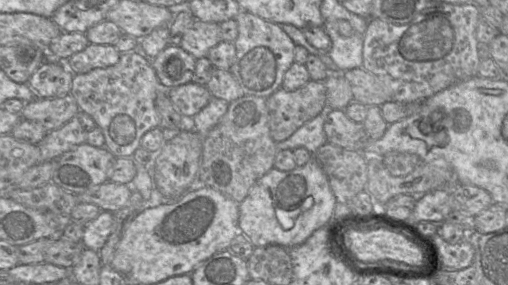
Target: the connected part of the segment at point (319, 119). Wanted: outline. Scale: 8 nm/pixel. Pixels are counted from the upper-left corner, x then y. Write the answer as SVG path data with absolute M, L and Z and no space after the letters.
M325 105L322 111L312 120L298 128L289 138L276 144L279 150L294 150L298 147L306 148L312 155L319 147L327 143L324 131L326 117L333 109Z

